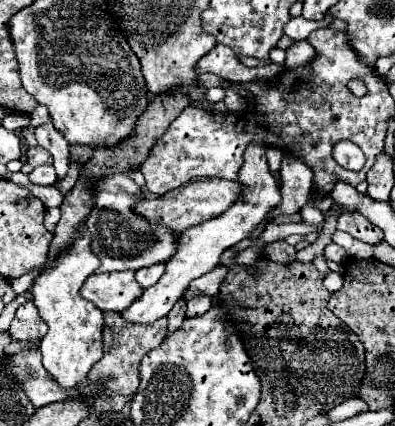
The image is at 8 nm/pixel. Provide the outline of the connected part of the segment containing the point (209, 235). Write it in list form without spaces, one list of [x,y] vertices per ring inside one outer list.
[[[249,146],[249,150],[245,152],[245,164],[239,172],[239,184],[241,184],[239,198],[235,200],[235,204],[227,212],[223,212],[221,216],[217,216],[213,220],[205,220],[205,222],[177,234],[177,250],[165,262],[165,274],[161,276],[161,280],[157,284],[147,288],[139,300],[135,300],[125,312],[121,312],[121,316],[125,316],[125,320],[155,322],[157,318],[167,316],[169,310],[173,308],[173,304],[183,296],[189,282],[211,272],[219,264],[223,250],[227,250],[233,244],[247,238],[257,228],[257,224],[267,216],[267,212],[273,206],[277,206],[277,202],[281,200],[277,182],[271,176],[269,166],[267,166],[263,146]]]

